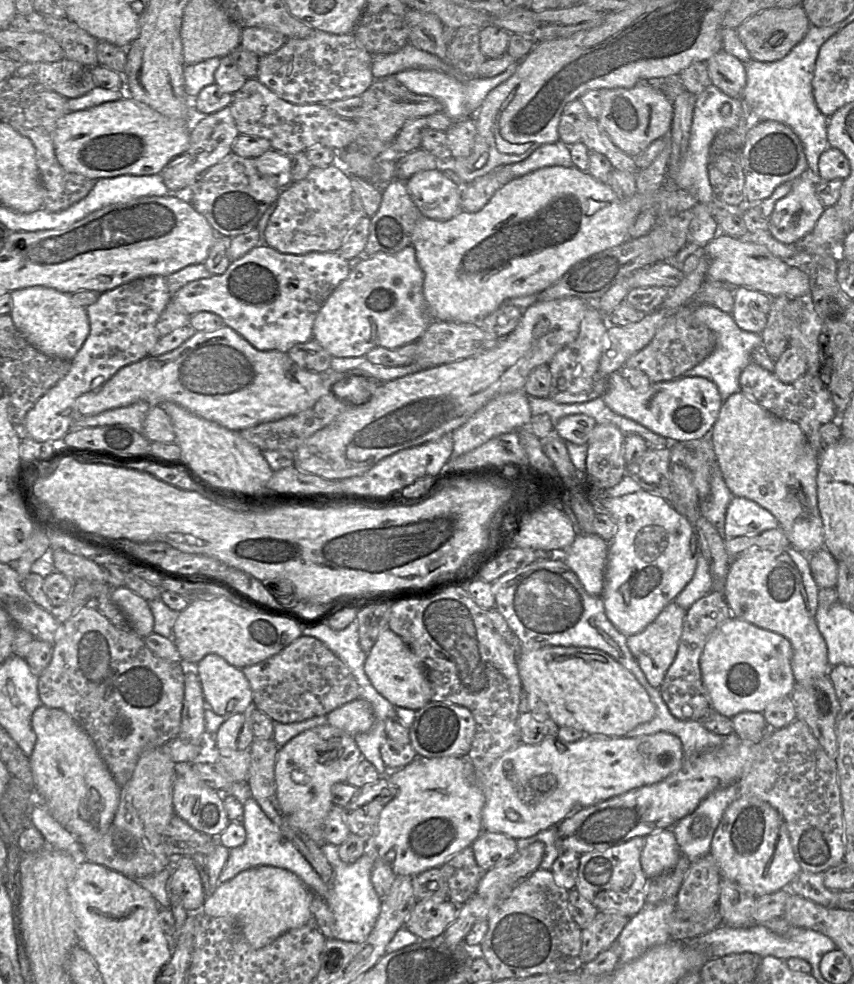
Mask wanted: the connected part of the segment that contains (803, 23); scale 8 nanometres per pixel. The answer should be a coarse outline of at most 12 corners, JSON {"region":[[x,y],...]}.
{"region":[[801,5],[768,8],[735,30],[752,60],[784,58],[806,35]]}

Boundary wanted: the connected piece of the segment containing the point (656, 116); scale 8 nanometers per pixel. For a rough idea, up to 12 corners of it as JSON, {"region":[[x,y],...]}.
{"region":[[654,85],[600,89],[598,122],[634,157],[667,137],[672,102]]}

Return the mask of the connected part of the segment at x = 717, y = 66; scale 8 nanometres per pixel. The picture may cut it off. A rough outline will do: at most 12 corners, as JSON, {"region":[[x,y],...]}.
{"region":[[721,49],[706,64],[714,86],[741,98],[743,62]]}

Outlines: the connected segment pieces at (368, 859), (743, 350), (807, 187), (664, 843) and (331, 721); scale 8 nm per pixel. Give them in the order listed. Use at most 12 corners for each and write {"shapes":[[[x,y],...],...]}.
{"shapes":[[[339,846],[322,853],[333,870],[326,902],[332,938],[363,943],[381,910],[368,849],[343,862]],[[699,304],[695,319],[716,336],[713,352],[680,377],[714,382],[723,401],[762,345],[732,313]],[[816,179],[794,180],[768,219],[768,232],[795,245],[825,207]],[[671,828],[645,838],[640,862],[648,878],[678,863]],[[359,697],[334,709],[326,724],[355,736],[373,727],[375,712]]]}

